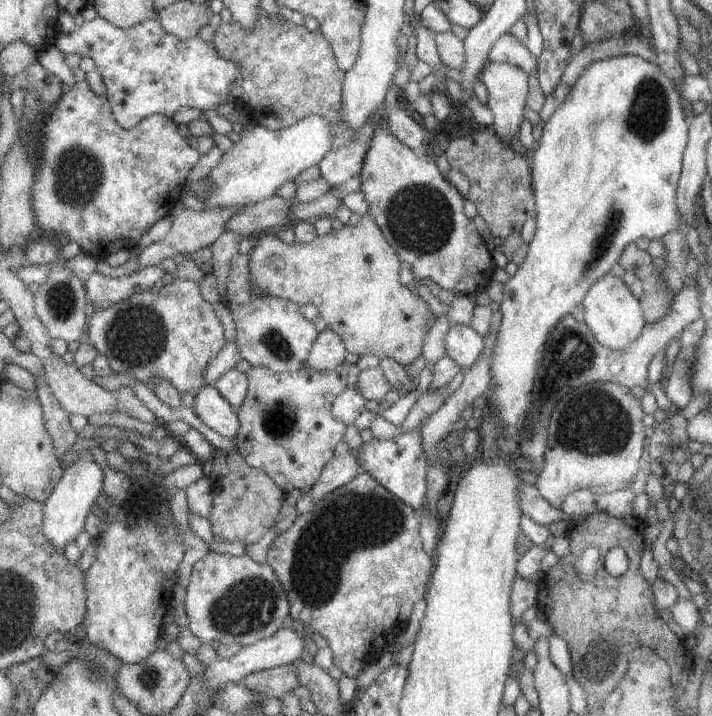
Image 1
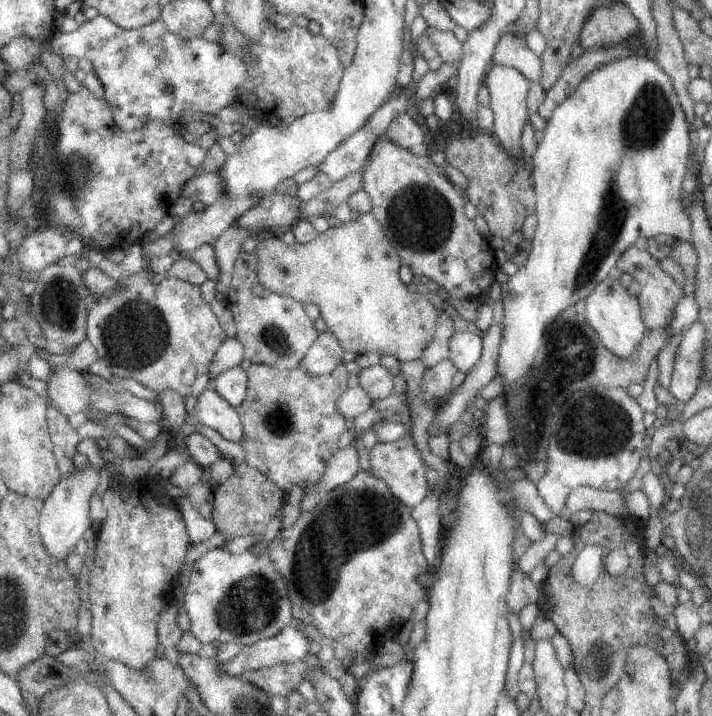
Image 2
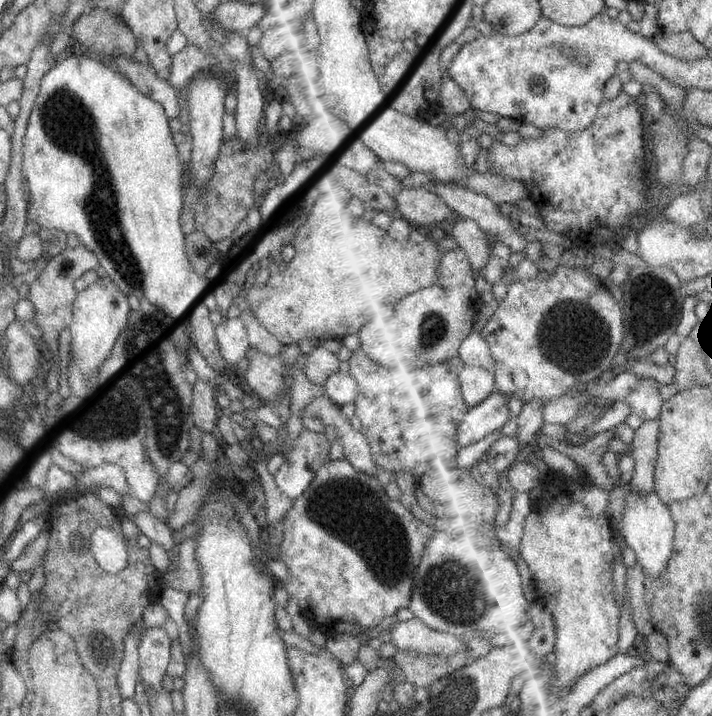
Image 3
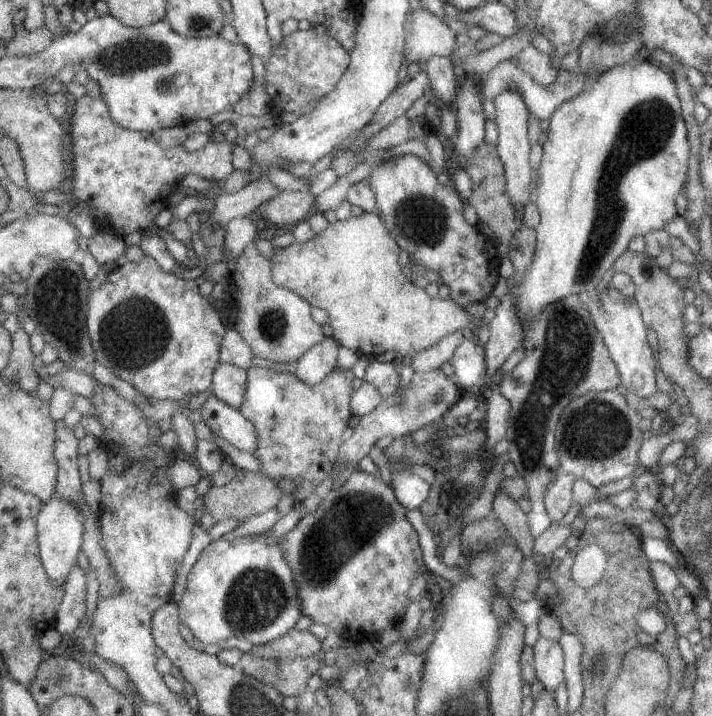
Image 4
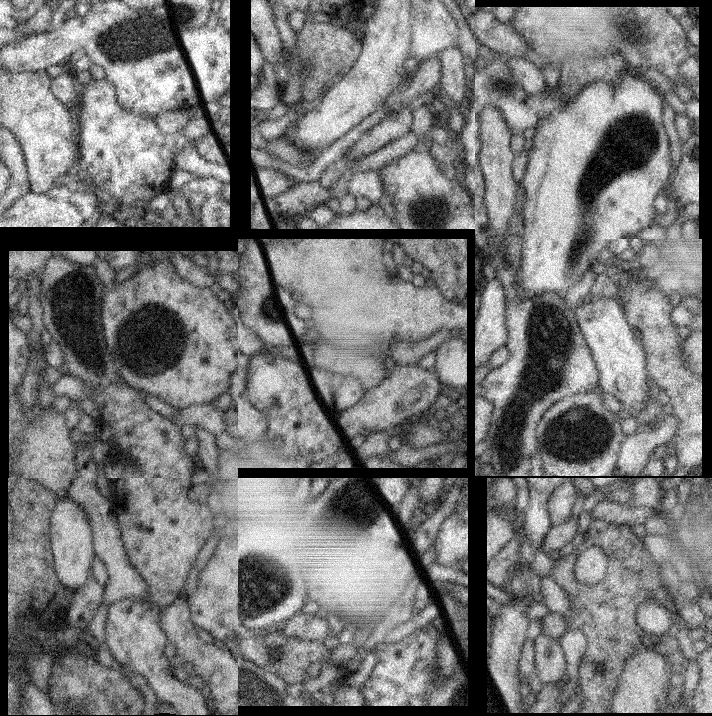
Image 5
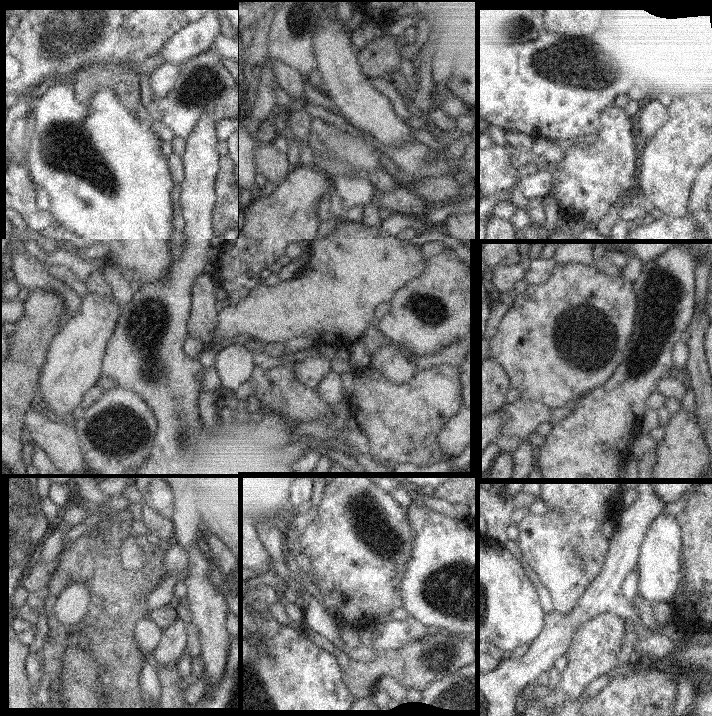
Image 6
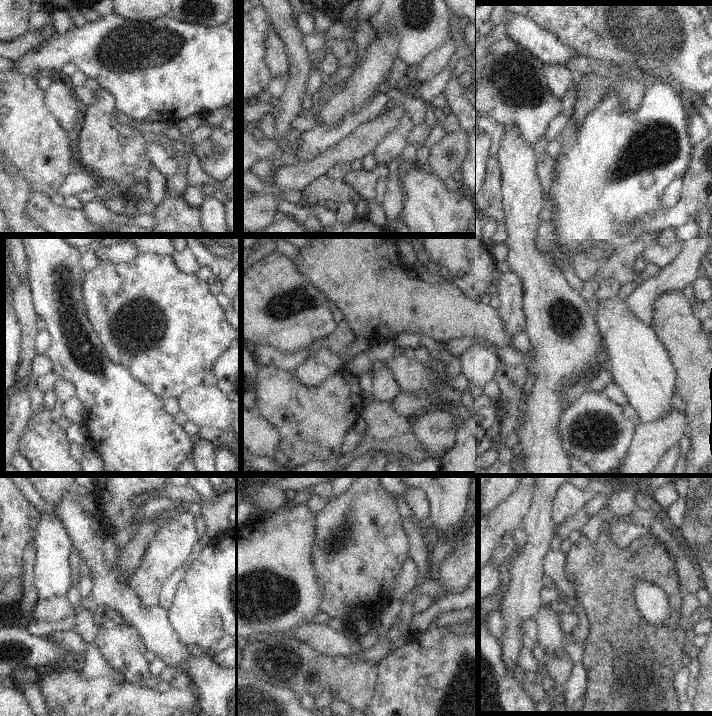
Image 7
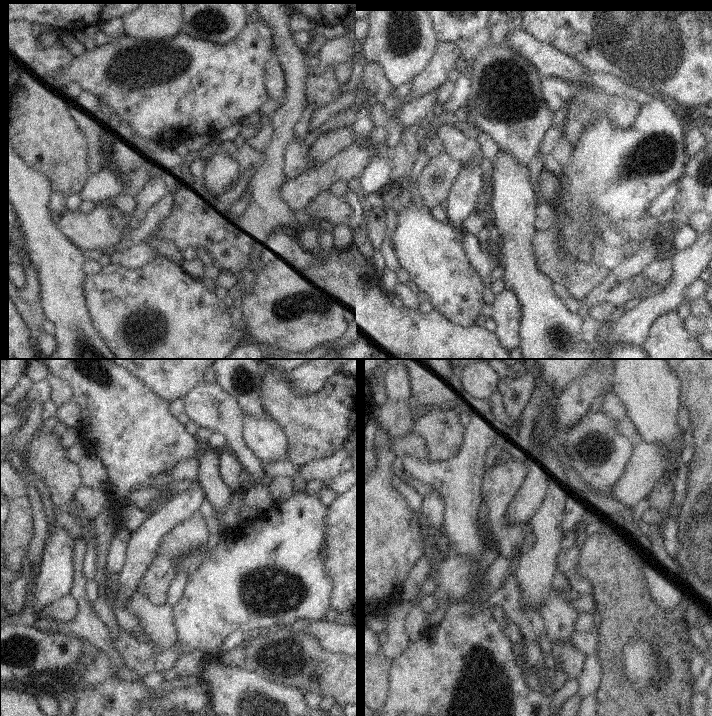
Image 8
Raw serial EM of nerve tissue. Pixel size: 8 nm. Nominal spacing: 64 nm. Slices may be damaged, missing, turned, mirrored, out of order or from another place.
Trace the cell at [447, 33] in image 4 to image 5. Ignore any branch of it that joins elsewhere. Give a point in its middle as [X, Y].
[435, 29]

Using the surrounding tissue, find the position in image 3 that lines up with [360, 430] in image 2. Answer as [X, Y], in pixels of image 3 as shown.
[341, 417]

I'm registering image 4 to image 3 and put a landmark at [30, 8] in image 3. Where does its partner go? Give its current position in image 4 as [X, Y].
[683, 11]

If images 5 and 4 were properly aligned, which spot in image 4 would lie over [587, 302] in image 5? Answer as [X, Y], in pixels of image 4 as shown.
[603, 301]

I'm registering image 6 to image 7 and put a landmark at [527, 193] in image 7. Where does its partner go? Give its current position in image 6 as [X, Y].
[190, 197]

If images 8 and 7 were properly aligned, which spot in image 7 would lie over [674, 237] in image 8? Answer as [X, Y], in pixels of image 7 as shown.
[679, 228]

